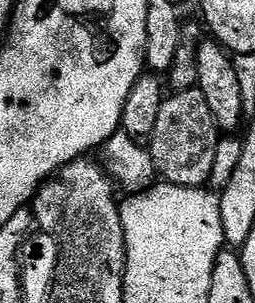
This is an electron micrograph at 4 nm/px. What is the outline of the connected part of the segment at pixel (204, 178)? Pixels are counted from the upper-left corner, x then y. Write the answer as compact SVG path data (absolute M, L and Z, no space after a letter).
M199 88L171 92L164 99L161 114L157 114L157 127L149 141L158 179L173 186L204 187L213 174L220 139L220 126L215 121L213 110L209 110L209 102L205 102L205 94L201 94Z

